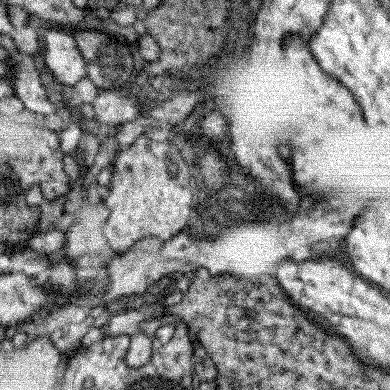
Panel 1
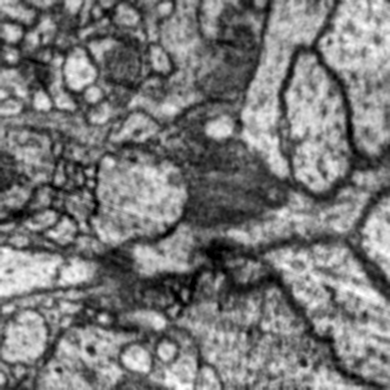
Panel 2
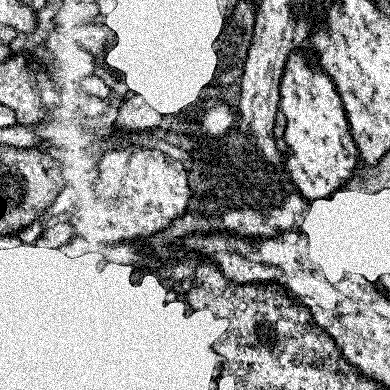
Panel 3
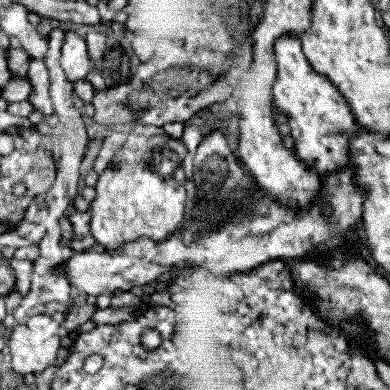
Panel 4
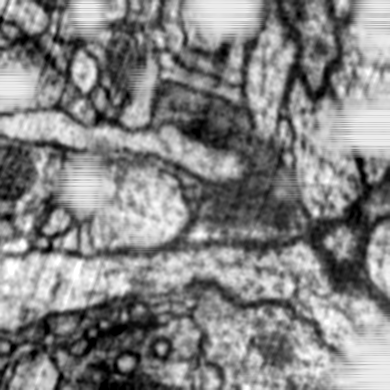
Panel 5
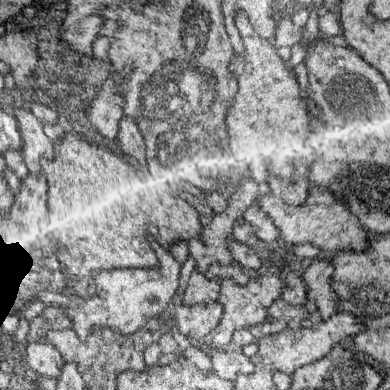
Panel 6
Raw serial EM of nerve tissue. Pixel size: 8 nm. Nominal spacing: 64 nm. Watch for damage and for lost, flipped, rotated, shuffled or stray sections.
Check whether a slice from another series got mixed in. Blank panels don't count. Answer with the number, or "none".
6

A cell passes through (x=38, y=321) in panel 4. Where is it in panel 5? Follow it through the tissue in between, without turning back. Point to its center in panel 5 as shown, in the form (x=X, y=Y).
(x=36, y=380)

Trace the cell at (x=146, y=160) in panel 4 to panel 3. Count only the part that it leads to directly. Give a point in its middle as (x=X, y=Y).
(x=140, y=194)

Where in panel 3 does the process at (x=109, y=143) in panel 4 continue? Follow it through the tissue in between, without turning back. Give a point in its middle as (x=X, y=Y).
(x=141, y=113)

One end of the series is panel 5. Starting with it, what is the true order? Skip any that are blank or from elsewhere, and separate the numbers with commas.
5, 3, 2, 1, 4

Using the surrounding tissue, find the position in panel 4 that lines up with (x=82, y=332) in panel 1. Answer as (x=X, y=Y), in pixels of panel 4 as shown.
(x=82, y=316)

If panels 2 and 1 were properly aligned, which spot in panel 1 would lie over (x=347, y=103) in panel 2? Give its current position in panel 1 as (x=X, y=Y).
(x=358, y=107)

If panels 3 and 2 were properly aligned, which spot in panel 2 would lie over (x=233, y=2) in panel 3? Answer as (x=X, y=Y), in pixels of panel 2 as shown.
(x=240, y=25)

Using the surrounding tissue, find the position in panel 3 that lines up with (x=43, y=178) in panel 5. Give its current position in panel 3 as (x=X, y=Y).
(x=39, y=194)

